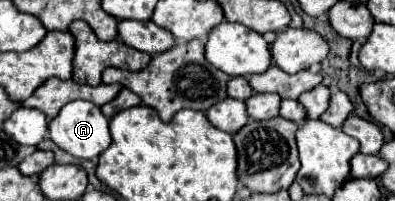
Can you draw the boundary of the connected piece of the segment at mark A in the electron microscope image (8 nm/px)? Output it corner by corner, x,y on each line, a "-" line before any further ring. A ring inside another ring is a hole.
71,101
59,111
55,119
49,121
51,139
69,155
79,159
95,159
111,145
109,119
101,113
101,109
91,101

